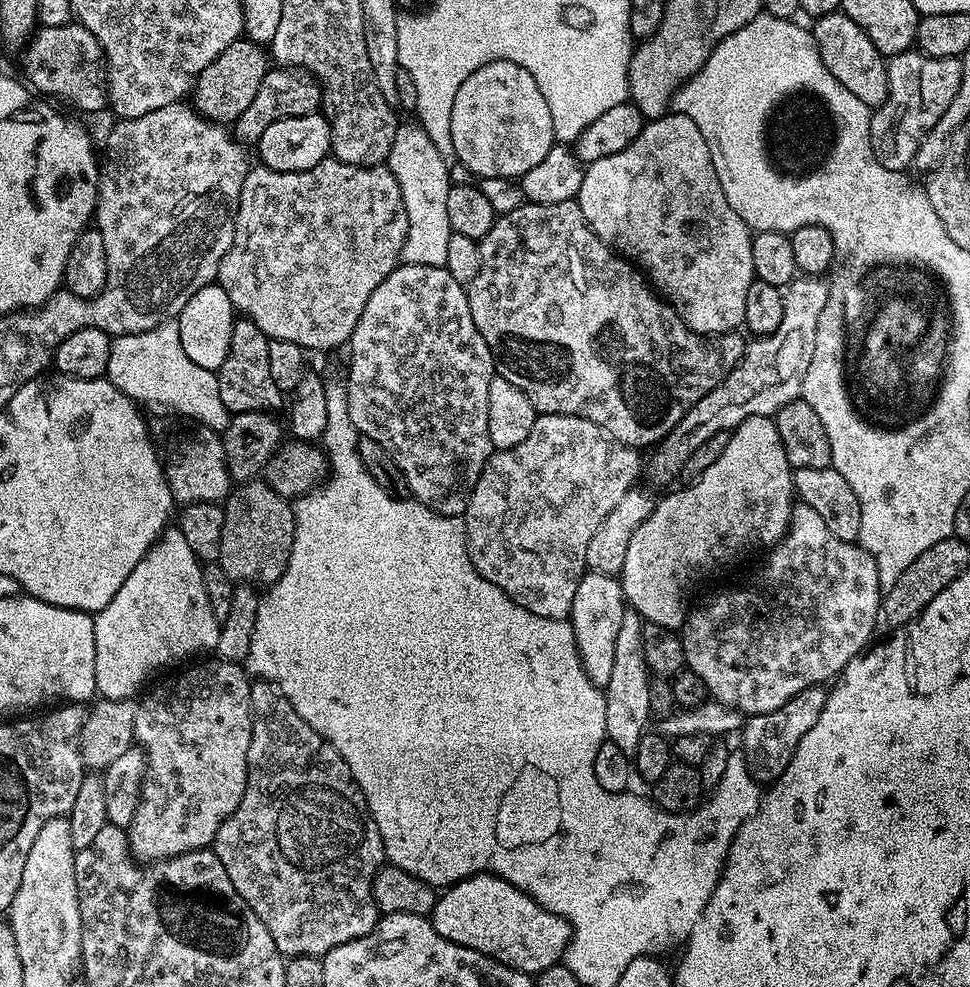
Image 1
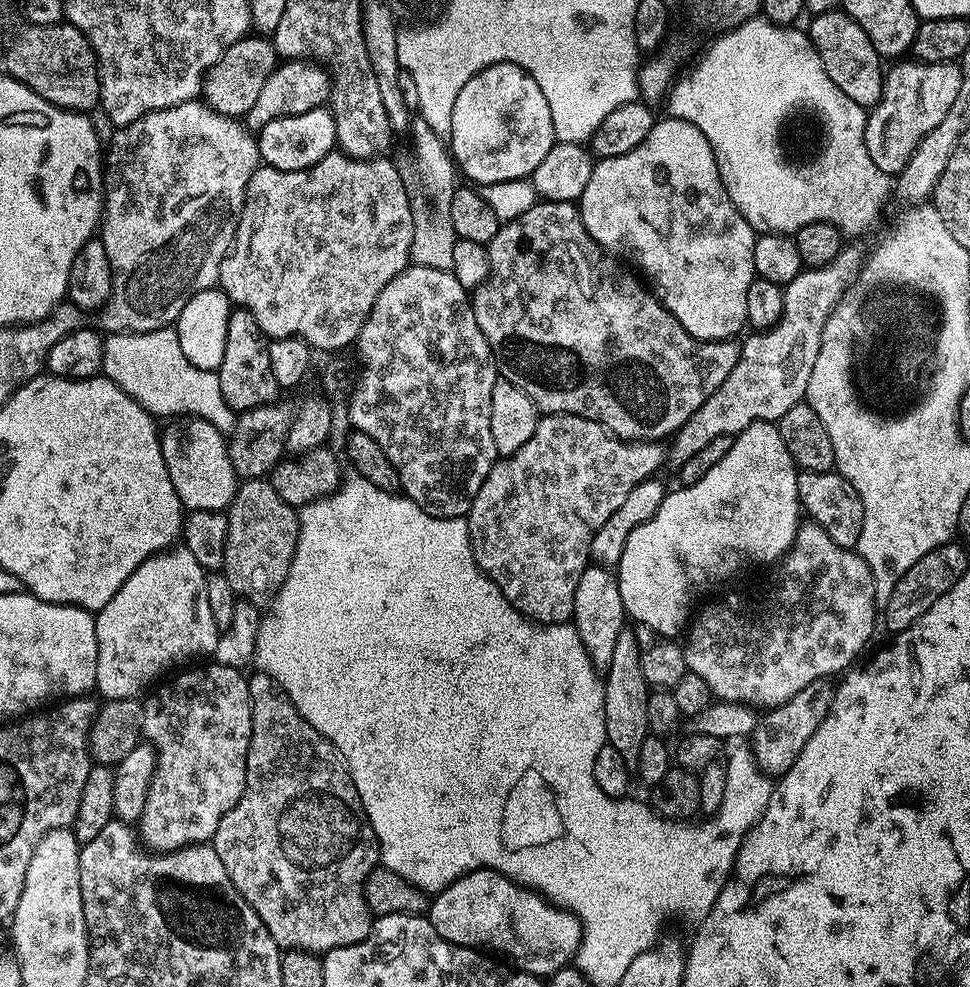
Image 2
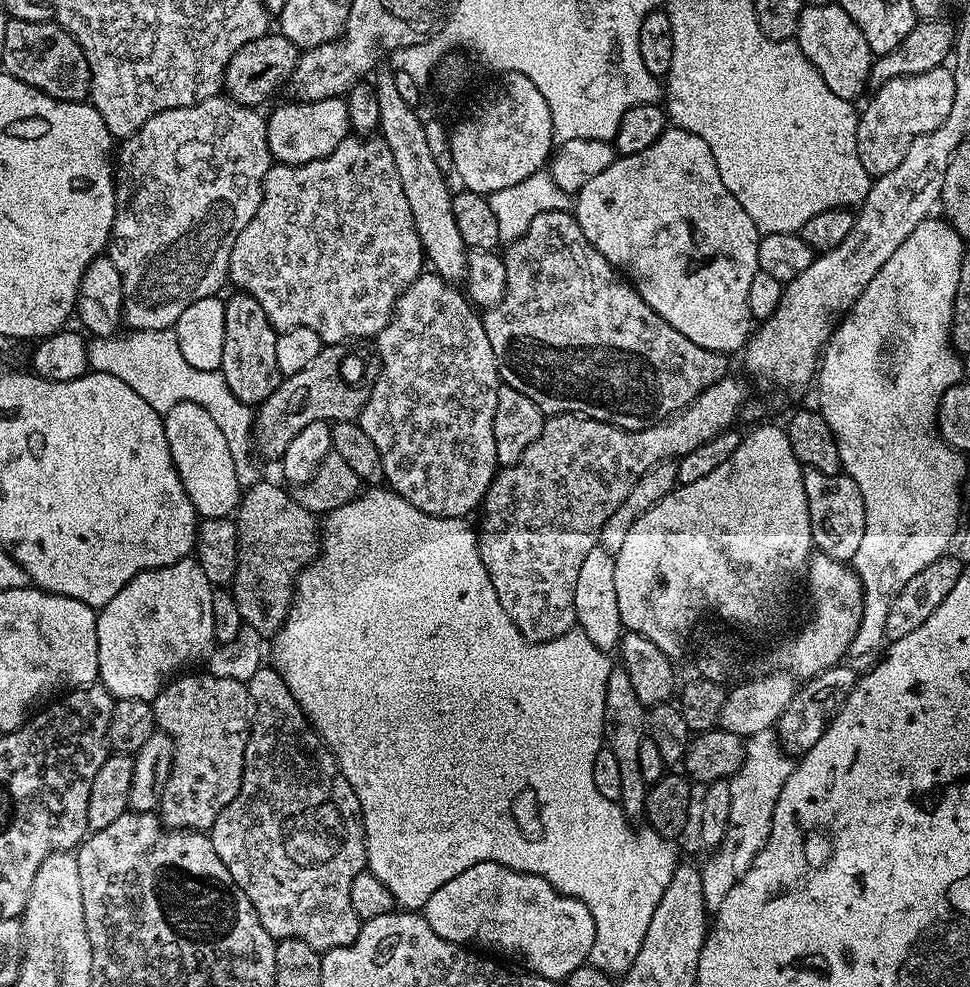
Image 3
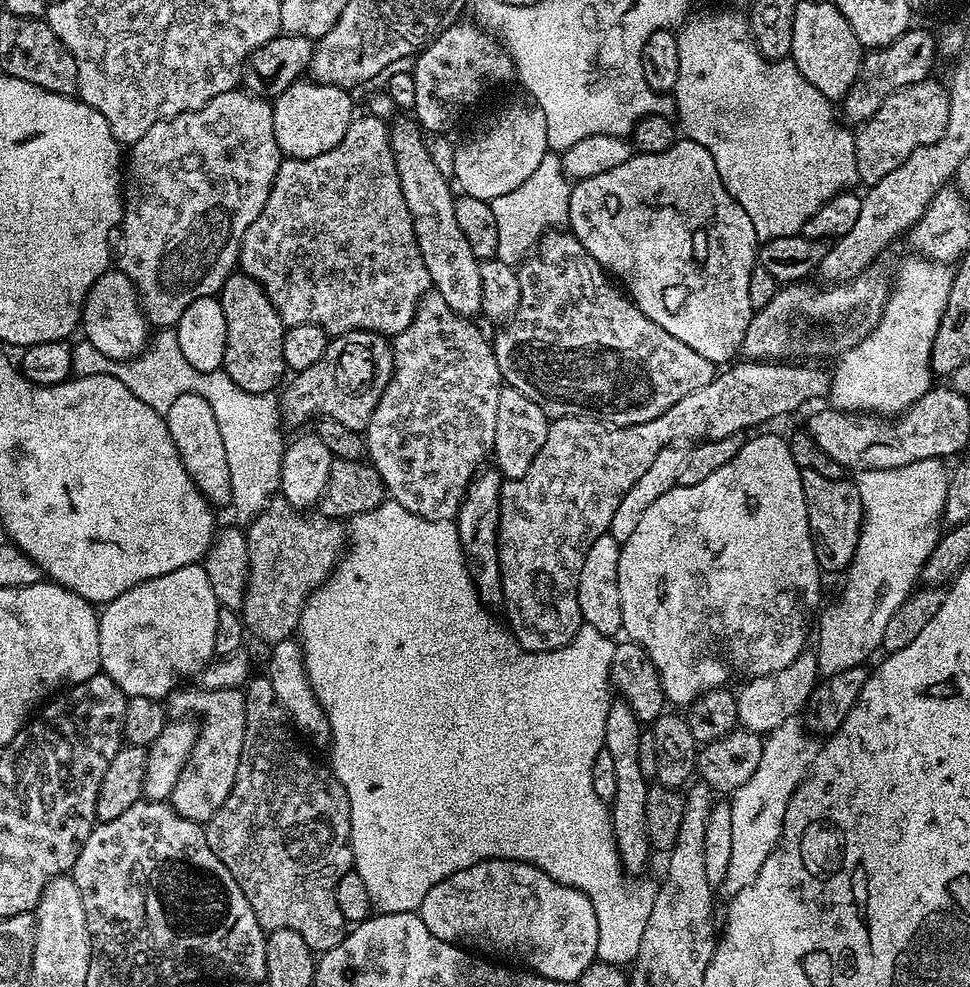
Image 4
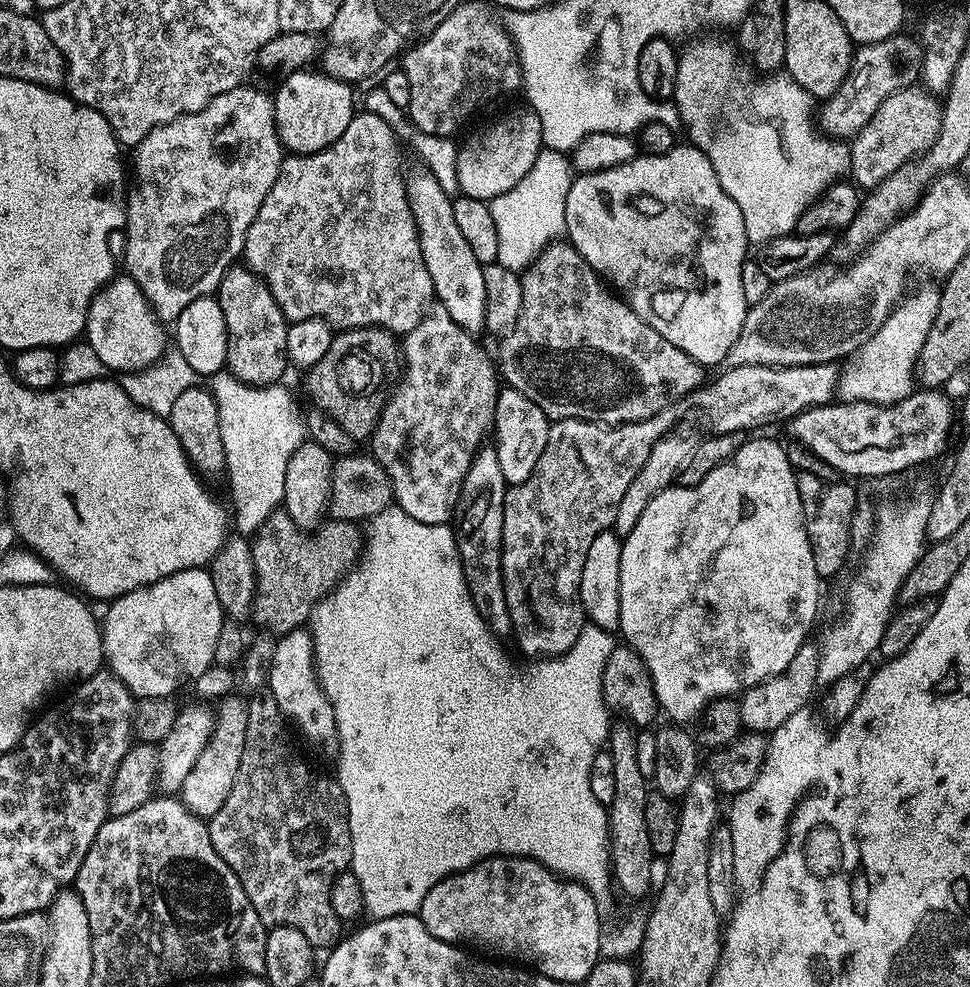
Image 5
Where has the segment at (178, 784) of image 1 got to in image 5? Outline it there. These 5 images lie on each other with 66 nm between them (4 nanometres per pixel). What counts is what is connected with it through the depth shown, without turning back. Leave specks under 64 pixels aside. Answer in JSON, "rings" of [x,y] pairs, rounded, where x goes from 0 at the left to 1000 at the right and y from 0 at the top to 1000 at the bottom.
{"rings":[[[237,703],[226,712],[221,744],[216,752],[212,752],[212,760],[208,760],[204,772],[200,772],[184,803],[189,815],[207,829],[218,829],[229,821],[229,813],[233,813],[241,788],[245,788],[245,772],[249,772],[249,756],[254,756],[256,709],[243,704]]]}

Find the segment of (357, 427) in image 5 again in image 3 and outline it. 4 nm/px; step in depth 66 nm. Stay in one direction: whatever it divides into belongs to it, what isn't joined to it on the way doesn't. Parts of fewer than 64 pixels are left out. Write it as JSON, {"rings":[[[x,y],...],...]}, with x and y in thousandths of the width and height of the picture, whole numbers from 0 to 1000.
{"rings":[[[356,347],[354,349],[340,349],[331,352],[328,363],[315,371],[315,375],[307,375],[307,379],[294,381],[289,390],[278,399],[278,403],[271,405],[262,417],[262,454],[269,458],[274,465],[280,468],[288,467],[292,462],[295,452],[303,445],[307,436],[315,436],[325,426],[335,428],[349,428],[352,426],[366,427],[371,416],[377,411],[381,403],[381,395],[392,378],[392,365],[388,362],[382,352],[378,353],[375,347]]]}

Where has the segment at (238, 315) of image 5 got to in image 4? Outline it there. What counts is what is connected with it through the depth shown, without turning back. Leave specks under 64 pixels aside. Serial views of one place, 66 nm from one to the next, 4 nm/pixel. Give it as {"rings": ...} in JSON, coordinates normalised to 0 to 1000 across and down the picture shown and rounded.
{"rings":[[[246,274],[240,275],[239,279],[233,282],[225,297],[225,303],[229,310],[229,318],[233,318],[230,377],[251,397],[257,397],[260,400],[284,398],[295,381],[291,363],[291,347],[295,330],[287,314],[282,314],[278,302],[274,302],[270,290],[266,290],[262,282]]]}

